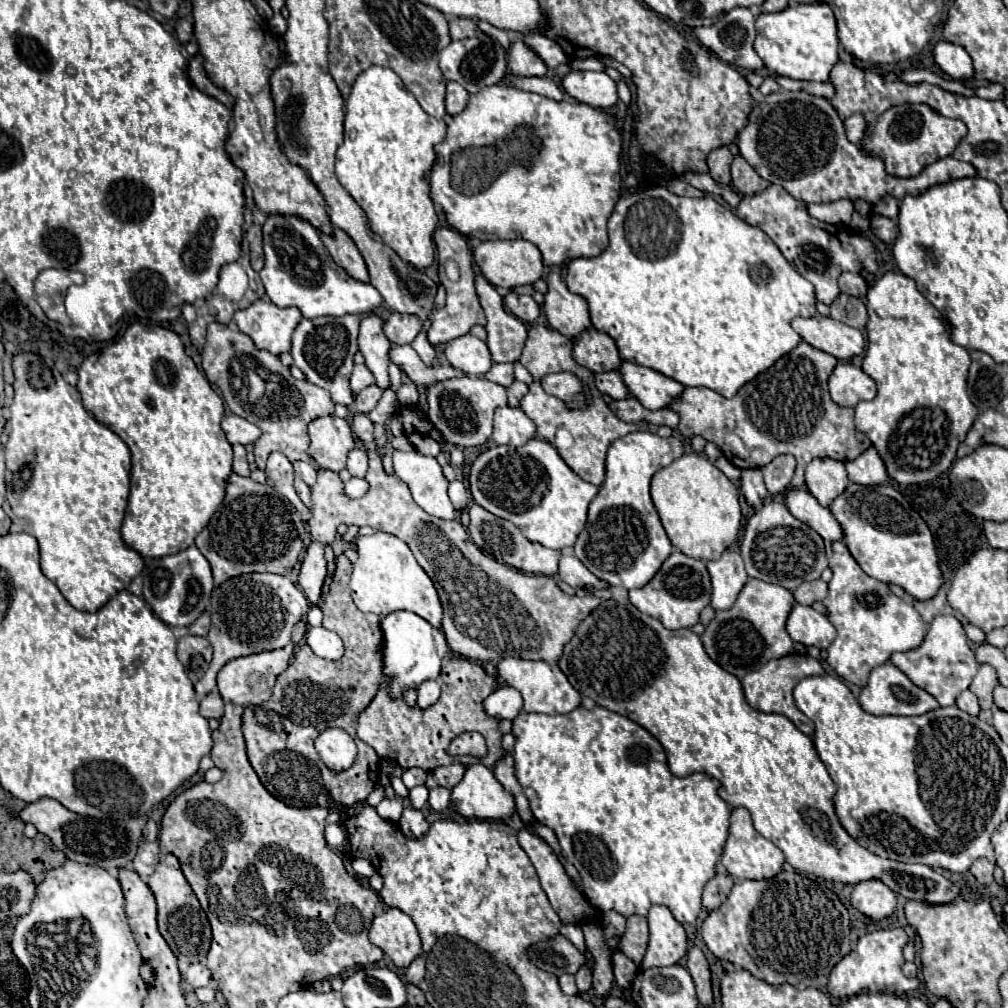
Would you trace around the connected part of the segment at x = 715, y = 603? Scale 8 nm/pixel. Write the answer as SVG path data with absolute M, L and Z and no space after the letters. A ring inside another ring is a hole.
M726 551L718 561L706 563L706 567L710 573L710 581L712 581L710 605L716 611L732 609L738 593L742 591L744 583L748 581L740 553Z

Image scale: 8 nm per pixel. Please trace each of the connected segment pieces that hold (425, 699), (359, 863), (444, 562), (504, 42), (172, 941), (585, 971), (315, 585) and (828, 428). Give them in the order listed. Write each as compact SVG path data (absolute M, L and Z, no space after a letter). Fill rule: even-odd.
M428 681L418 687L418 707L426 709L440 699L440 681Z
M354 859L354 861L352 861L352 869L354 869L356 875L360 875L360 877L368 877L368 879L376 873L374 867L372 867L366 859Z
M376 449L368 451L368 459L370 459L370 467L368 467L370 489L360 499L344 497L344 493L342 493L344 483L340 481L338 473L324 471L324 469L318 471L316 485L312 487L312 519L310 519L312 539L320 541L324 545L332 543L336 537L336 527L340 523L352 525L352 521L356 521L356 525L368 525L378 531L396 535L406 545L410 545L418 563L426 569L432 583L436 583L436 591L438 591L442 607L444 607L442 629L444 629L446 641L454 653L458 653L460 657L480 659L480 661L498 661L502 657L520 657L520 659L542 659L546 663L558 663L558 659L562 657L564 645L572 639L580 621L584 621L600 605L600 599L596 595L570 597L558 589L554 577L526 575L526 573L514 571L508 565L492 559L492 555L482 553L468 539L468 533L460 525L460 521L444 521L444 519L428 515L422 507L418 507L408 491L408 485L402 479L398 479L396 475L388 475L382 469L382 457Z
M477 20L476 23L481 31L496 39L506 50L509 49L512 43L512 37L508 31L502 29L499 30L488 22L482 20Z
M162 855L160 863L156 865L156 871L148 879L148 887L152 889L156 903L158 903L158 929L166 943L172 947L174 955L182 963L200 963L206 959L212 933L208 925L208 917L202 911L194 891L190 889L180 863L174 855Z
M588 965L582 966L580 971L576 973L576 983L578 983L580 993L586 993L586 991L592 987L592 979L590 979L590 969Z
M308 545L298 573L298 587L304 591L312 605L318 603L326 577L326 559L322 557L322 545Z
M800 341L796 349L792 349L788 355L778 359L770 369L766 369L766 373L748 381L732 399L726 399L720 393L706 387L688 387L684 395L676 399L676 403L672 403L670 409L674 409L680 415L678 431L684 437L700 435L706 441L714 441L724 453L724 457L740 469L760 469L782 453L794 455L798 467L792 479L792 487L804 489L804 469L812 459L830 457L838 461L852 461L872 445L868 443L868 437L862 431L856 431L854 409L840 407L830 399L828 377L836 363L838 361L832 355Z

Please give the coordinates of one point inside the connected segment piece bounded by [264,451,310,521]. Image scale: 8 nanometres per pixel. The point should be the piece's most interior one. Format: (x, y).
(279, 471)

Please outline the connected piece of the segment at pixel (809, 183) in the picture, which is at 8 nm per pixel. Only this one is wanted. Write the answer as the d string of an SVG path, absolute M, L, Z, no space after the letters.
M778 91L766 95L764 101L752 109L748 125L738 133L738 149L760 177L768 183L782 185L794 199L806 203L832 203L842 197L876 203L884 195L902 199L906 195L920 195L936 183L976 175L970 163L954 157L938 159L912 179L888 175L882 159L864 155L862 149L846 139L844 125L832 103L806 91Z

